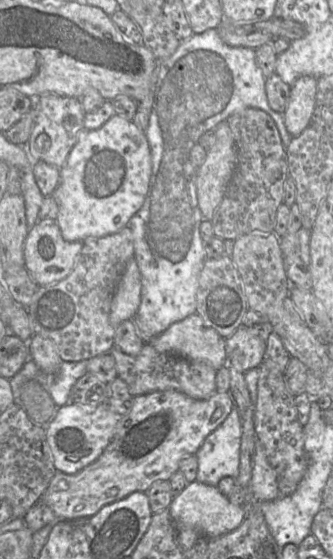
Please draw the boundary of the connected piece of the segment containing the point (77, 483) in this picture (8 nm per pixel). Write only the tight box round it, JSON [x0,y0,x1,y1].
[40,390,233,520]

